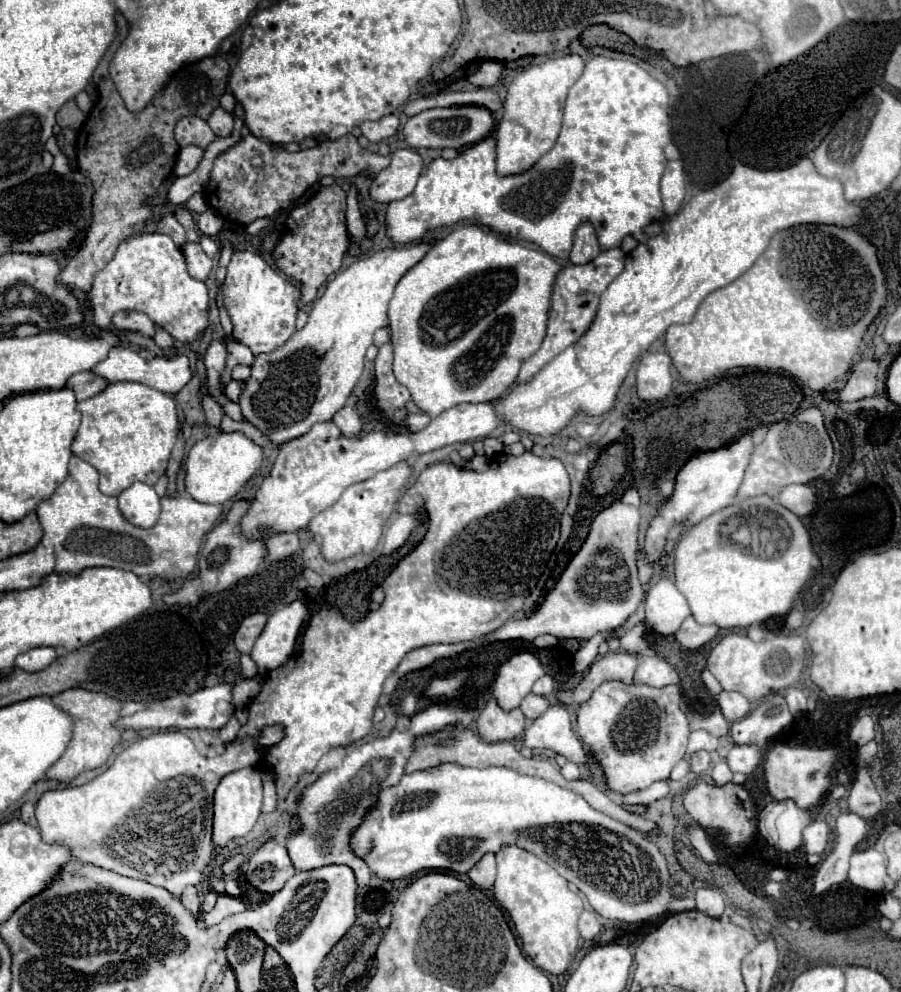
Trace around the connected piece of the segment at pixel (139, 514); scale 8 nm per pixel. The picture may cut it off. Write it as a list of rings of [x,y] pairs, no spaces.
[[[134,483],[118,495],[120,513],[136,527],[148,529],[160,517],[160,497],[154,487],[146,483]]]

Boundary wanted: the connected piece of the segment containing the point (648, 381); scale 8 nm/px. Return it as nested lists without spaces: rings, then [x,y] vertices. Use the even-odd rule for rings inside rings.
[[[646,353],[638,363],[636,373],[636,391],[638,397],[644,401],[660,401],[672,389],[672,375],[670,375],[672,359],[668,353]]]

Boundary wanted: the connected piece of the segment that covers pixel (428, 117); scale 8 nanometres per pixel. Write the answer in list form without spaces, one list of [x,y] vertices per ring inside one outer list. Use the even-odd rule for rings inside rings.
[[[460,105],[460,107],[446,107],[446,109],[426,109],[426,111],[410,117],[404,125],[404,139],[410,147],[460,149],[460,147],[474,145],[474,143],[486,139],[492,129],[494,129],[494,117],[486,107]]]

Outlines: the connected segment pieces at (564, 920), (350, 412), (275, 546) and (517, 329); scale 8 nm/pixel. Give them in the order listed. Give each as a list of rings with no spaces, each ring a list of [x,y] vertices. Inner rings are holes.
[[[502,845],[496,853],[496,863],[498,877],[492,891],[508,911],[522,949],[546,973],[564,973],[578,949],[578,917],[584,911],[580,895],[568,889],[568,881],[554,867],[518,845]]]
[[[350,395],[346,405],[332,419],[336,423],[336,427],[342,431],[342,435],[346,435],[346,437],[358,437],[362,433],[362,415],[360,415],[356,403],[358,403],[358,397]]]
[[[278,533],[266,539],[266,561],[282,561],[298,551],[296,533]]]
[[[476,225],[454,229],[404,273],[390,299],[388,319],[394,347],[394,377],[430,417],[460,403],[496,401],[516,383],[518,371],[542,345],[550,295],[560,265],[544,251],[502,241]]]

